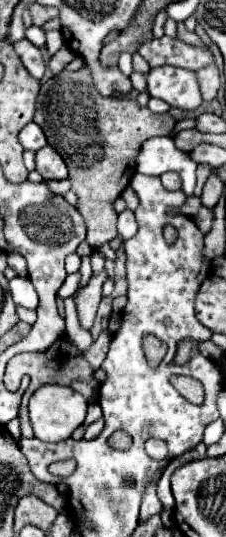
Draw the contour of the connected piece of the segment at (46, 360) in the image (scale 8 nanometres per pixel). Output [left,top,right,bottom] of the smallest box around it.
[19,336,95,438]

